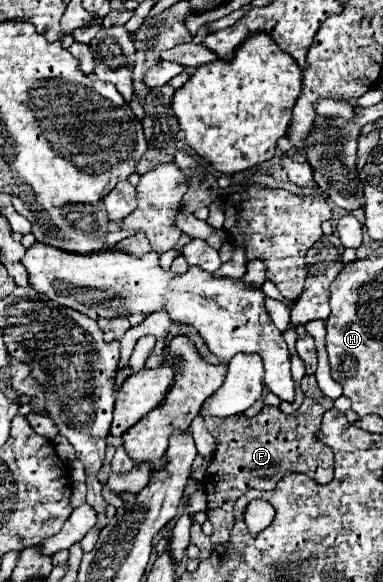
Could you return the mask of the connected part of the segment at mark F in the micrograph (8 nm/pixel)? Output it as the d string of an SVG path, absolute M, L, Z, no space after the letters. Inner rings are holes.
M309 334L297 340L297 352L307 366L307 374L301 380L301 390L305 394L305 400L303 400L303 406L299 408L299 412L287 416L275 406L265 406L253 418L241 418L241 416L213 418L213 416L205 416L207 430L219 442L215 456L213 456L213 462L207 468L207 476L203 480L203 490L205 490L207 502L209 502L207 514L209 514L209 520L213 524L213 534L211 534L213 546L227 544L229 532L235 524L233 506L247 490L251 490L251 488L273 490L275 484L289 470L303 472L319 484L331 482L333 452L329 446L325 446L317 440L317 432L321 426L323 412L333 408L333 400L323 396L323 392L317 388L317 380L315 380L317 352L315 352L315 342ZM319 400L321 400L321 416L315 416L315 414L311 414L311 410L315 410L315 406L319 406Z

